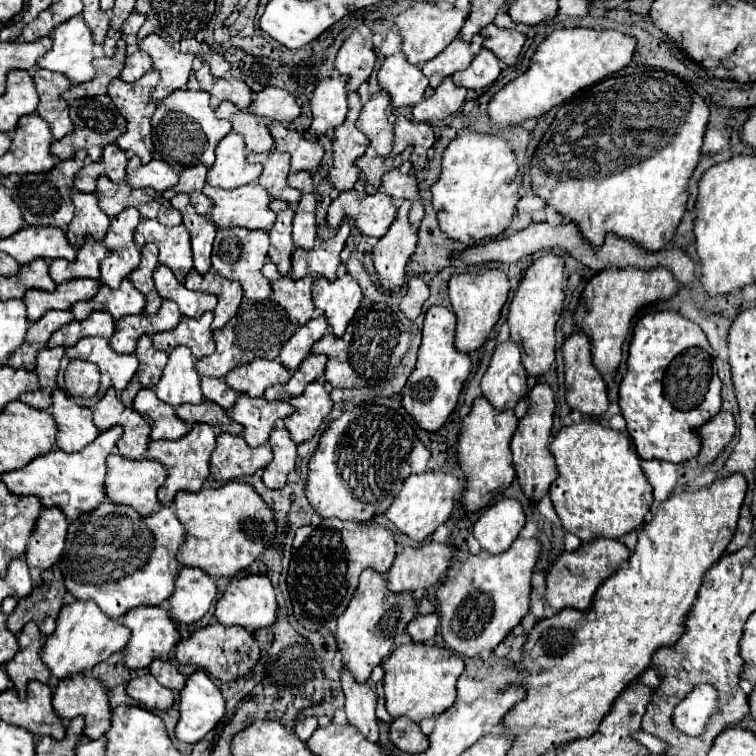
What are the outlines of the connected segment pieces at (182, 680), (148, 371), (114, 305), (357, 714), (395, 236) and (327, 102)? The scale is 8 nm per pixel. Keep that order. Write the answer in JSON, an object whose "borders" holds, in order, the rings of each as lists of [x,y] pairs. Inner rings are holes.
{"borders":[[[[152,661],[148,671],[160,685],[164,685],[164,687],[168,687],[172,691],[180,691],[186,685],[186,677],[170,661]]],[[[148,335],[140,337],[138,339],[138,345],[136,345],[136,351],[134,355],[138,357],[138,373],[132,377],[130,385],[122,391],[120,395],[120,401],[122,405],[126,407],[132,407],[132,401],[134,401],[134,395],[140,391],[140,389],[146,389],[146,387],[154,387],[160,377],[162,377],[162,369],[166,365],[166,359],[168,355],[164,351],[158,351],[154,349],[152,341]]],[[[128,279],[120,283],[118,289],[108,289],[106,285],[100,285],[96,297],[88,301],[74,303],[74,309],[70,311],[76,321],[86,319],[92,311],[108,311],[114,319],[120,319],[124,315],[138,315],[142,313],[146,305],[144,295],[130,285]]],[[[342,667],[342,689],[346,695],[346,719],[356,727],[368,741],[378,743],[378,723],[376,723],[376,695],[366,683],[356,683],[348,669]]],[[[410,201],[400,203],[398,215],[388,233],[372,249],[372,263],[378,275],[378,283],[390,291],[404,285],[406,263],[416,249],[416,233],[408,223],[410,205]]],[[[328,77],[320,81],[310,99],[310,111],[312,111],[312,125],[308,129],[310,135],[324,135],[330,129],[336,129],[338,125],[342,125],[348,113],[346,79]]]]}

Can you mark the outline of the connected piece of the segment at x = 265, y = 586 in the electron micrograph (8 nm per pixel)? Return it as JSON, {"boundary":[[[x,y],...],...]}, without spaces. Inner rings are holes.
{"boundary":[[[246,575],[242,579],[232,579],[224,591],[224,595],[218,599],[216,603],[216,611],[214,617],[226,625],[240,625],[244,629],[260,629],[260,627],[268,627],[276,621],[276,595],[274,595],[274,587],[270,583],[270,579],[266,575]]]}

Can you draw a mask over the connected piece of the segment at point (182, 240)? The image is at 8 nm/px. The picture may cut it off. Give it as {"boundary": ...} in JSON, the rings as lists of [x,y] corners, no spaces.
{"boundary":[[[142,219],[134,229],[134,243],[138,247],[154,243],[158,247],[158,263],[174,271],[176,279],[184,283],[184,277],[192,269],[190,233],[184,225],[166,227],[154,219]]]}

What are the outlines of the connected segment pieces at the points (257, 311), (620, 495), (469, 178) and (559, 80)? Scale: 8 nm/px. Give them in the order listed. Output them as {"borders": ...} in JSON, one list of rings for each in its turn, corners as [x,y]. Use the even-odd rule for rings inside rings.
{"borders":[[[[266,299],[260,303],[242,301],[238,313],[228,321],[226,327],[214,331],[216,351],[210,357],[198,359],[196,369],[200,377],[226,377],[228,371],[232,371],[238,365],[246,365],[252,359],[278,359],[282,345],[294,335],[296,327],[288,321],[286,311],[280,309],[280,305],[274,305],[274,301]]],[[[582,421],[564,427],[550,443],[550,453],[560,473],[550,487],[550,499],[568,533],[590,543],[598,537],[620,539],[642,525],[652,505],[652,489],[626,435],[600,423]]],[[[462,133],[442,153],[442,173],[430,187],[432,207],[438,217],[440,231],[468,247],[488,237],[500,235],[516,215],[518,167],[510,145],[500,135]]],[[[556,29],[552,31],[532,55],[530,67],[524,75],[504,85],[488,103],[488,117],[496,131],[524,123],[526,119],[538,119],[552,107],[566,103],[574,93],[590,87],[604,77],[624,69],[634,55],[636,39],[618,31],[598,29]]]]}

